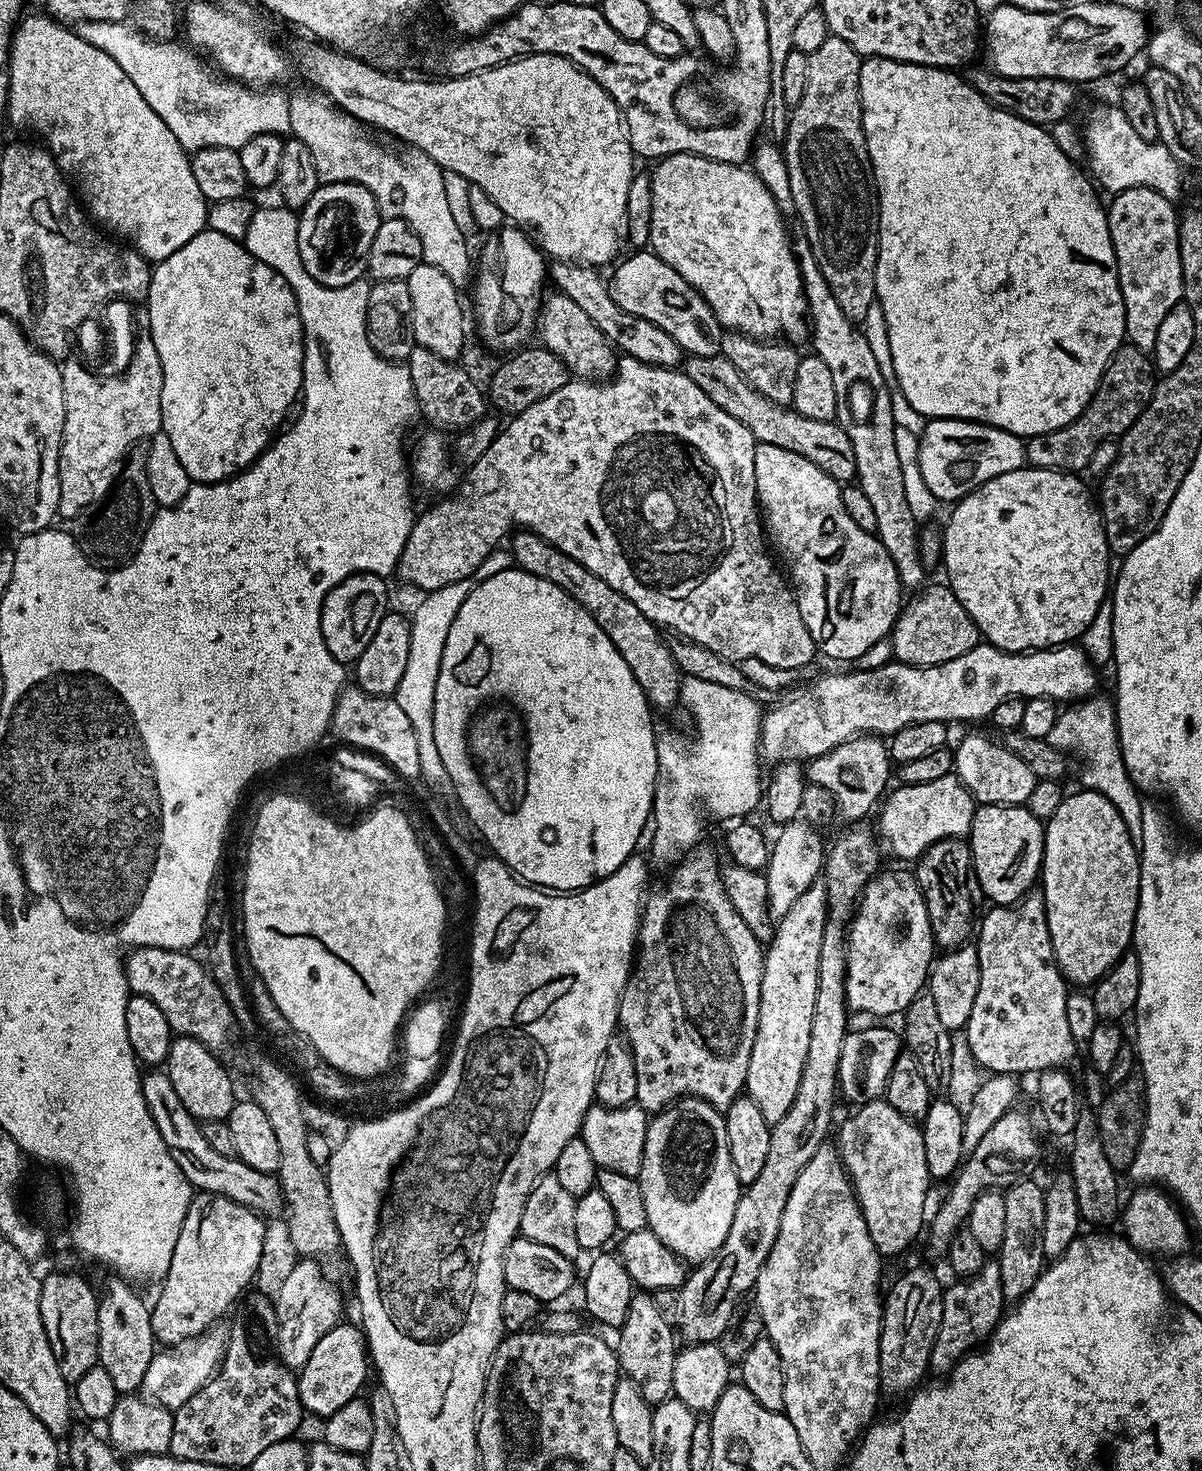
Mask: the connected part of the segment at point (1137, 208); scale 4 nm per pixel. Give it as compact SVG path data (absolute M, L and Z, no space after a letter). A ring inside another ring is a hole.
M1127 188L1124 192L1115 193L1111 200L1112 205L1109 203L1106 211L1110 226L1110 242L1114 246L1118 282L1124 303L1124 334L1127 343L1151 354L1154 350L1154 341L1158 338L1158 326L1162 326L1166 314L1170 314L1170 310L1174 310L1174 306L1184 299L1182 258L1178 250L1180 237L1178 208L1173 201L1149 188Z

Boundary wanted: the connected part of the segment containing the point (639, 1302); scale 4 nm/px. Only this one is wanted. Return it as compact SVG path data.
M647 1290L637 1291L630 1298L630 1310L618 1329L620 1341L614 1344L619 1371L646 1398L650 1405L658 1405L673 1395L674 1362L678 1351L678 1340L674 1328L668 1325L658 1312L653 1293Z

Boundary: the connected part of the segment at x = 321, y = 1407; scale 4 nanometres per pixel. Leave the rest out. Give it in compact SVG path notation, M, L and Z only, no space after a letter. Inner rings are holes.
M338 1322L318 1340L317 1346L310 1354L303 1367L299 1369L297 1384L299 1386L300 1403L307 1413L330 1417L340 1410L344 1404L357 1397L368 1374L367 1337L363 1329L355 1323Z

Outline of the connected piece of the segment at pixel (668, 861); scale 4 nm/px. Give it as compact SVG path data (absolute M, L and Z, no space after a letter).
M685 677L680 685L680 699L688 708L698 734L694 740L682 741L676 732L659 731L655 740L658 754L658 774L655 782L655 798L652 800L652 840L649 857L653 865L673 867L691 853L702 832L702 806L710 815L738 820L747 816L762 802L762 776L760 780L760 726L762 708L751 693L721 686L694 677Z

